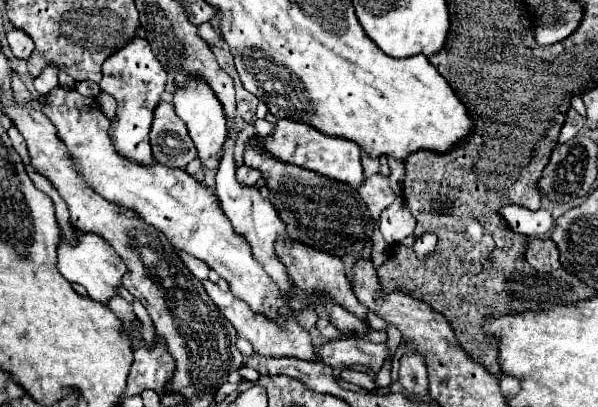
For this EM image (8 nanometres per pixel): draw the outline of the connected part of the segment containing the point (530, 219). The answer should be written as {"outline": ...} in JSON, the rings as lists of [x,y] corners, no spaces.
{"outline":[[[504,206],[504,210],[500,210],[500,214],[504,214],[504,220],[508,222],[508,226],[512,226],[512,230],[526,234],[526,236],[542,236],[554,230],[554,216],[540,208],[536,212],[526,210],[522,206]]]}

